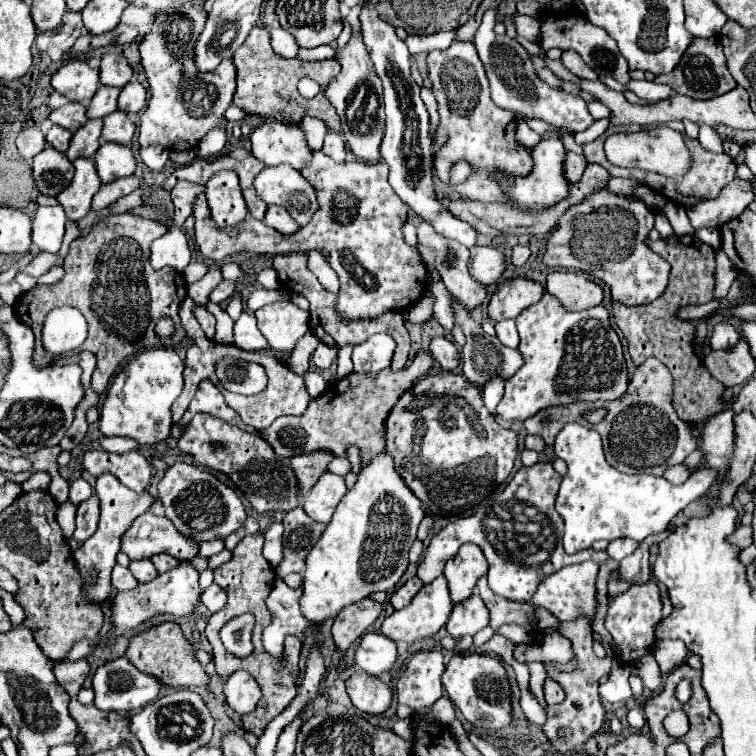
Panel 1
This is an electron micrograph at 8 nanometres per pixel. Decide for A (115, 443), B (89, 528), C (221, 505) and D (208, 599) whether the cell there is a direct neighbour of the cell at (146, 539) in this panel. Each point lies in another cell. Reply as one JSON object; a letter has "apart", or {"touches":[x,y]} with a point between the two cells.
{"A":"apart","B":"apart","C":{"touches":[181,532]},"D":"apart"}

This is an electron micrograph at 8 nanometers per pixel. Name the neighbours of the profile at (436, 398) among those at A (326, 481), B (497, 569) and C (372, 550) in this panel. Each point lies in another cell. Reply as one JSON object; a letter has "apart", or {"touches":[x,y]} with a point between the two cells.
{"A":"apart","B":{"touches":[468,512]},"C":{"touches":[404,481]}}

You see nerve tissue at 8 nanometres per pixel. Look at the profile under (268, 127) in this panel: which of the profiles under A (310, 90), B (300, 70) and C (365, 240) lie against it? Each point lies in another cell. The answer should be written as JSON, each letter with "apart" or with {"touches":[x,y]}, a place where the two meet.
{"A":"apart","B":{"touches":[281,120]},"C":{"touches":[307,162]}}

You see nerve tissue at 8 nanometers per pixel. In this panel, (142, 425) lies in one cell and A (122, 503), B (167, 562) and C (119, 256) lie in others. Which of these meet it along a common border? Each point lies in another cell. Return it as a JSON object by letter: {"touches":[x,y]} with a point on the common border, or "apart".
{"A":"apart","B":"apart","C":{"touches":[131,356]}}

